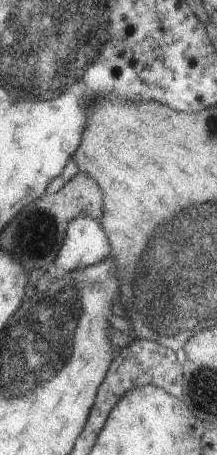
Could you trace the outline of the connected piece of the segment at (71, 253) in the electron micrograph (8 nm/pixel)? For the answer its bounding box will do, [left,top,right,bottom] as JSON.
[54,216,111,272]

